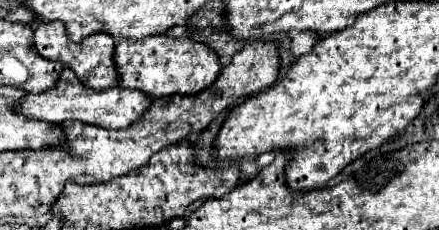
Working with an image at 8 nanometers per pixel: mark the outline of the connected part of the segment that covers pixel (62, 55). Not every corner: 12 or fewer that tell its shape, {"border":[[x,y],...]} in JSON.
{"border":[[41,23],[33,49],[103,91],[117,85],[113,37],[71,43],[65,25]]}

